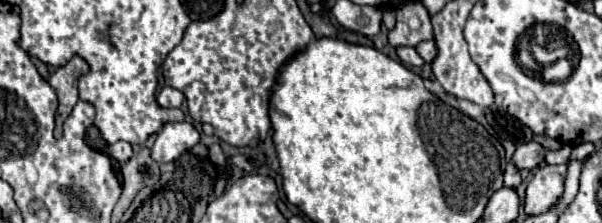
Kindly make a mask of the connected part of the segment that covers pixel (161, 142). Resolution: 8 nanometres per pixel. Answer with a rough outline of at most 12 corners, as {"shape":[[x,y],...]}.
{"shape":[[165,123],[151,147],[171,163],[197,143],[191,123]]}

